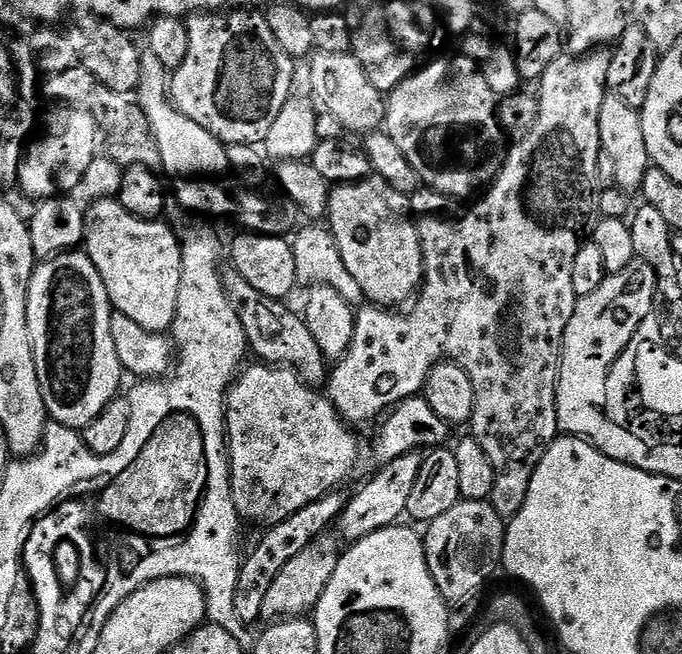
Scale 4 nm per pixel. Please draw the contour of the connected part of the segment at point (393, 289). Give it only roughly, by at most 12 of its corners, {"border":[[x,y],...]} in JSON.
{"border":[[375,174],[328,194],[326,224],[369,305],[424,283],[409,197]]}

